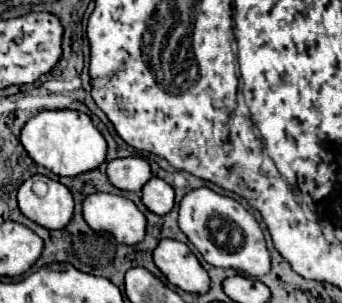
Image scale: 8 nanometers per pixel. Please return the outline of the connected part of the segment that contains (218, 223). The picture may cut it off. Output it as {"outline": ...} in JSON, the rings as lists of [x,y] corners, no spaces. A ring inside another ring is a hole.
{"outline":[[[208,187],[188,191],[178,207],[178,227],[210,265],[232,267],[252,277],[270,271],[270,255],[260,225],[232,197],[220,195]]]}

